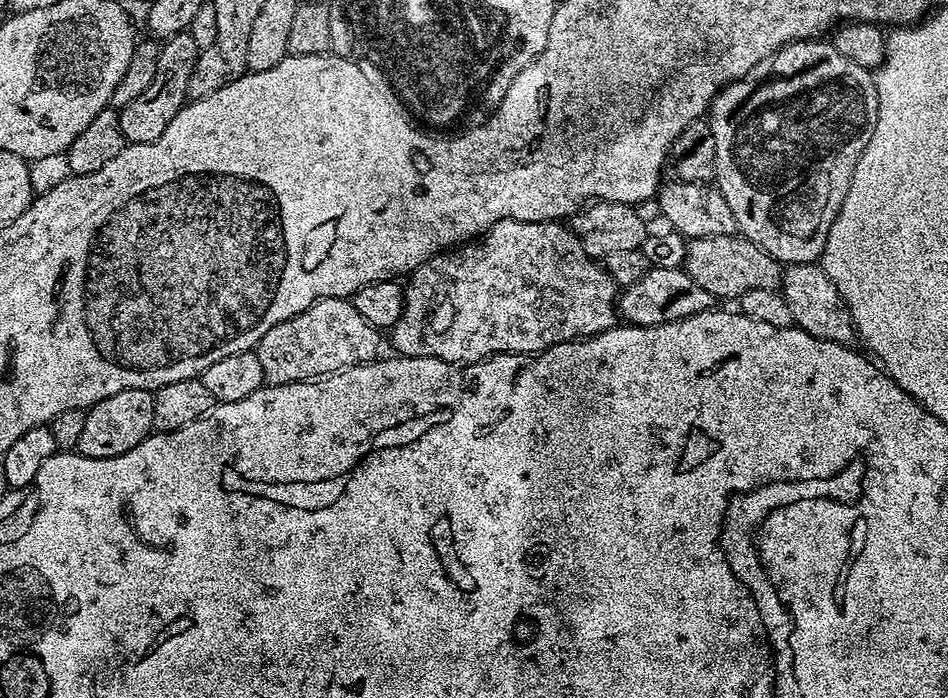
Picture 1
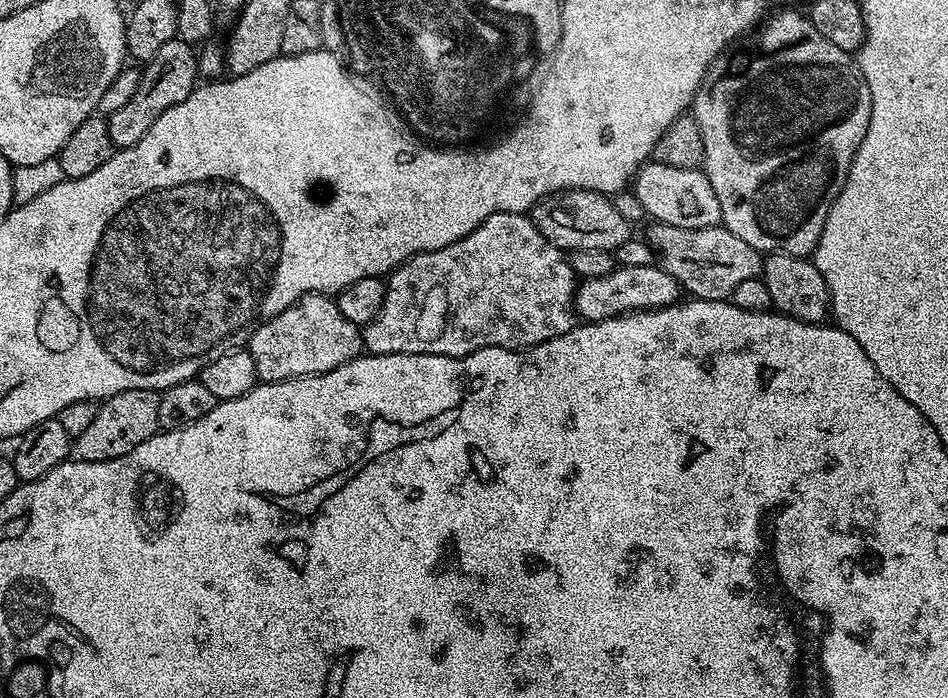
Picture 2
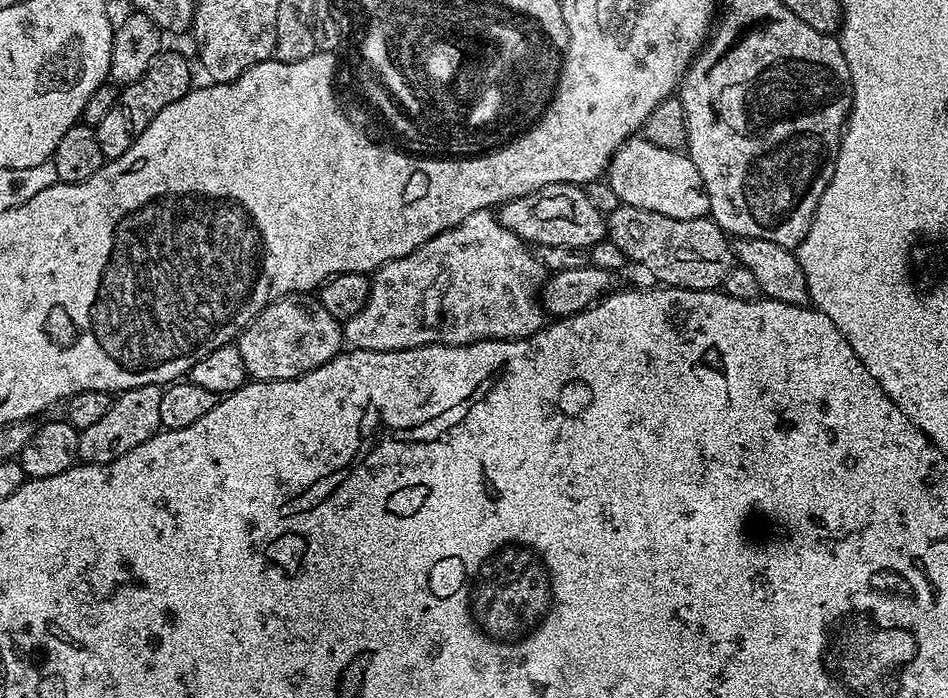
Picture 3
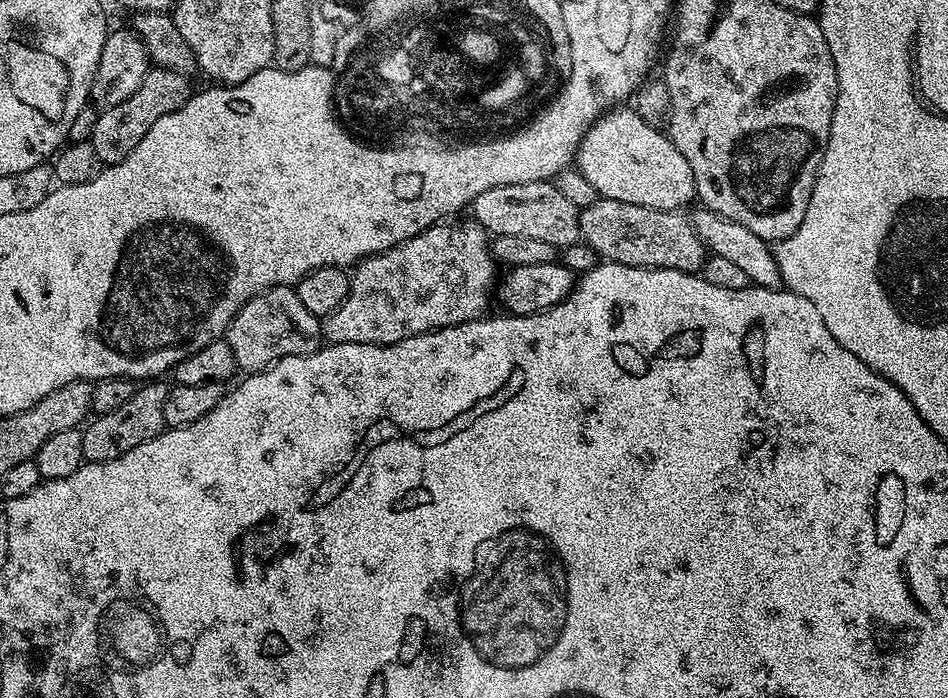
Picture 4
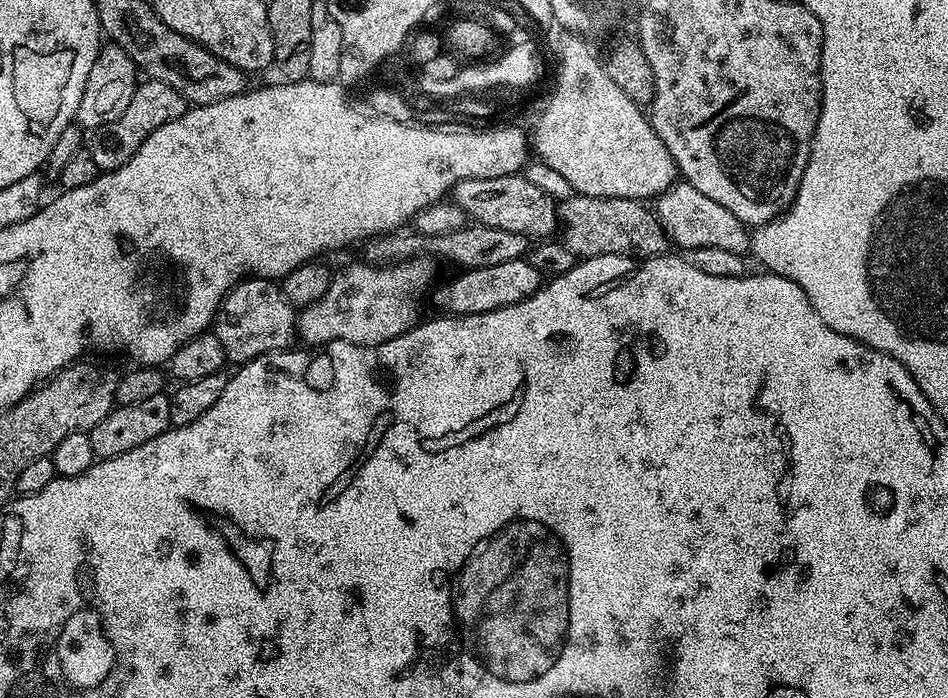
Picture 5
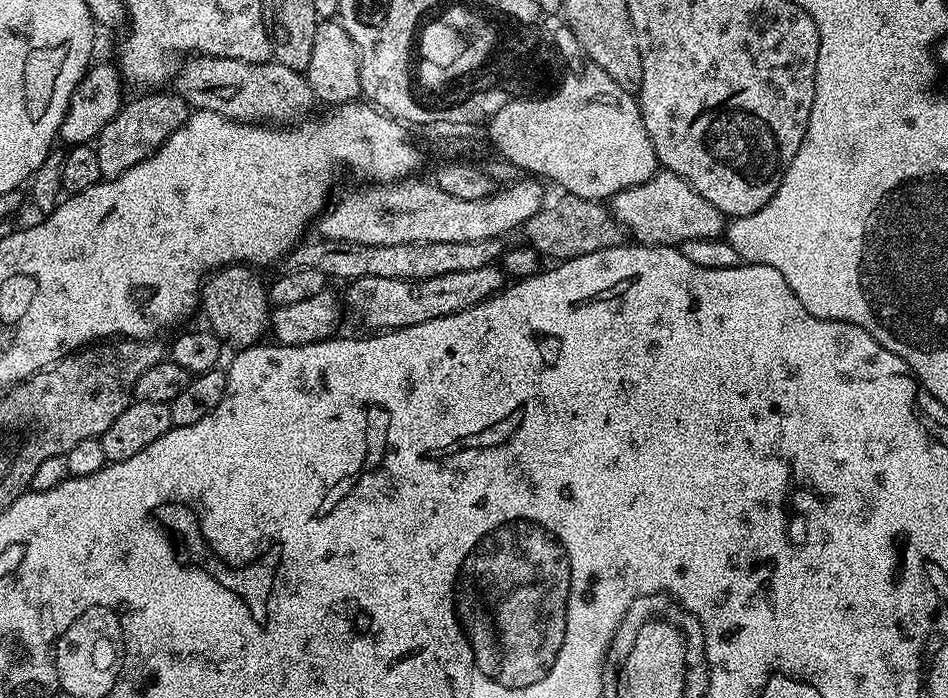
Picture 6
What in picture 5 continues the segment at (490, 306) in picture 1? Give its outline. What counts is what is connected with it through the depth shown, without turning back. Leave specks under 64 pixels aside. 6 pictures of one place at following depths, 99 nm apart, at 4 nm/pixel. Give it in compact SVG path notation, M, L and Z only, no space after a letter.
M424 254L399 264L359 263L337 271L323 298L299 313L298 336L308 343L305 345L323 346L341 340L358 346L378 346L416 327L416 303L424 291L433 287L435 263Z

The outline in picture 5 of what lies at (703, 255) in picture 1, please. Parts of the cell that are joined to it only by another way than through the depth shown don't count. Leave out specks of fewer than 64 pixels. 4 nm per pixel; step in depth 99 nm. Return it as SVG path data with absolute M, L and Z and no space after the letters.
M573 194L558 208L558 224L564 228L562 242L578 258L589 256L626 256L647 258L667 253L670 248L656 213L647 203L617 196Z

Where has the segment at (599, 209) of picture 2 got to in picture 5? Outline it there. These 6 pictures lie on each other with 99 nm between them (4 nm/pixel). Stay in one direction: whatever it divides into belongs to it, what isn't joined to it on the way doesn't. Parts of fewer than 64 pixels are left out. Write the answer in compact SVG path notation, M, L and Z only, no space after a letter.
M522 174L499 176L489 180L466 178L452 188L450 200L464 211L465 217L472 219L473 216L477 225L494 226L510 230L514 234L524 234L529 238L551 237L555 233L552 231L557 231L558 228L557 201L526 181Z

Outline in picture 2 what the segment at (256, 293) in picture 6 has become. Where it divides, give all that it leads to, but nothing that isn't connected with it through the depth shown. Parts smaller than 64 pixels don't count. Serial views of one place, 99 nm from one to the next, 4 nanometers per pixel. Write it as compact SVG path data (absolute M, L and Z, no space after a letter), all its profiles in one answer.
M305 292L282 314L274 314L252 332L246 345L254 358L256 375L273 384L298 376L317 376L355 360L362 352L362 332L338 310L335 299L322 292Z

